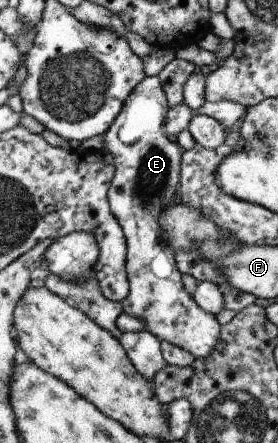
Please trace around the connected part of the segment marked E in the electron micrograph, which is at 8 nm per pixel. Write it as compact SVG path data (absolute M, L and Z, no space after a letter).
M158 75L144 76L103 136L105 150L114 152L113 160L118 160L118 172L113 172L114 184L109 184L109 208L114 208L113 215L122 220L121 228L126 228L125 244L130 244L130 256L125 256L125 272L130 272L129 294L121 304L126 314L137 318L143 329L159 341L180 347L194 358L202 358L215 349L219 325L214 315L204 312L182 287L174 252L166 246L159 228L159 216L177 190L182 151L165 134L168 109Z

